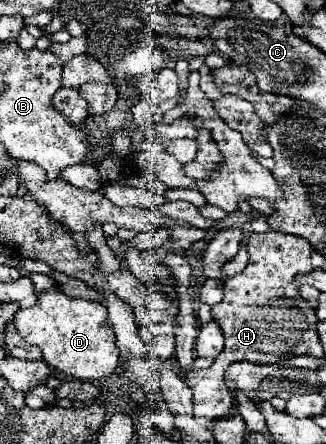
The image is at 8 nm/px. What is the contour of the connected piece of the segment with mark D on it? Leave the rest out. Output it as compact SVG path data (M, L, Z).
M58 288L40 294L34 308L16 312L18 334L42 350L48 366L80 380L108 378L118 368L118 348L112 326L108 326L108 312L102 304L90 300L74 300Z

